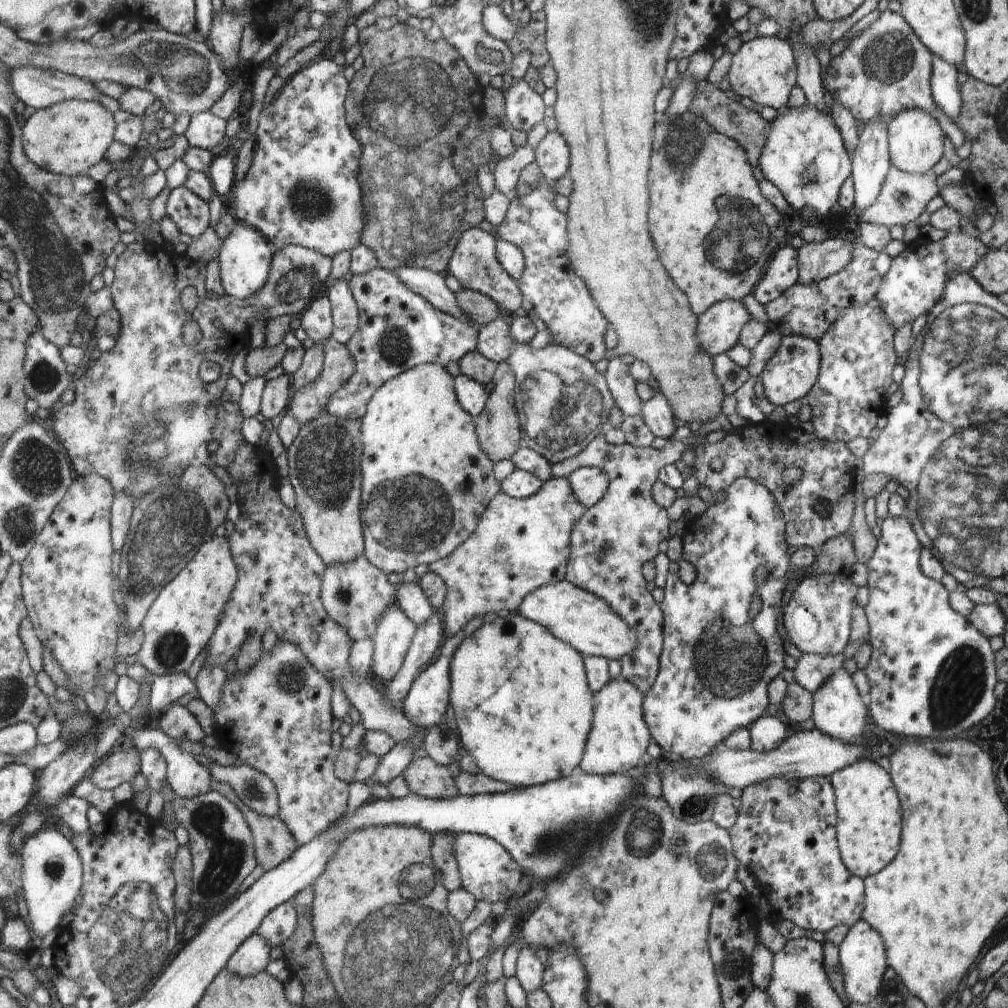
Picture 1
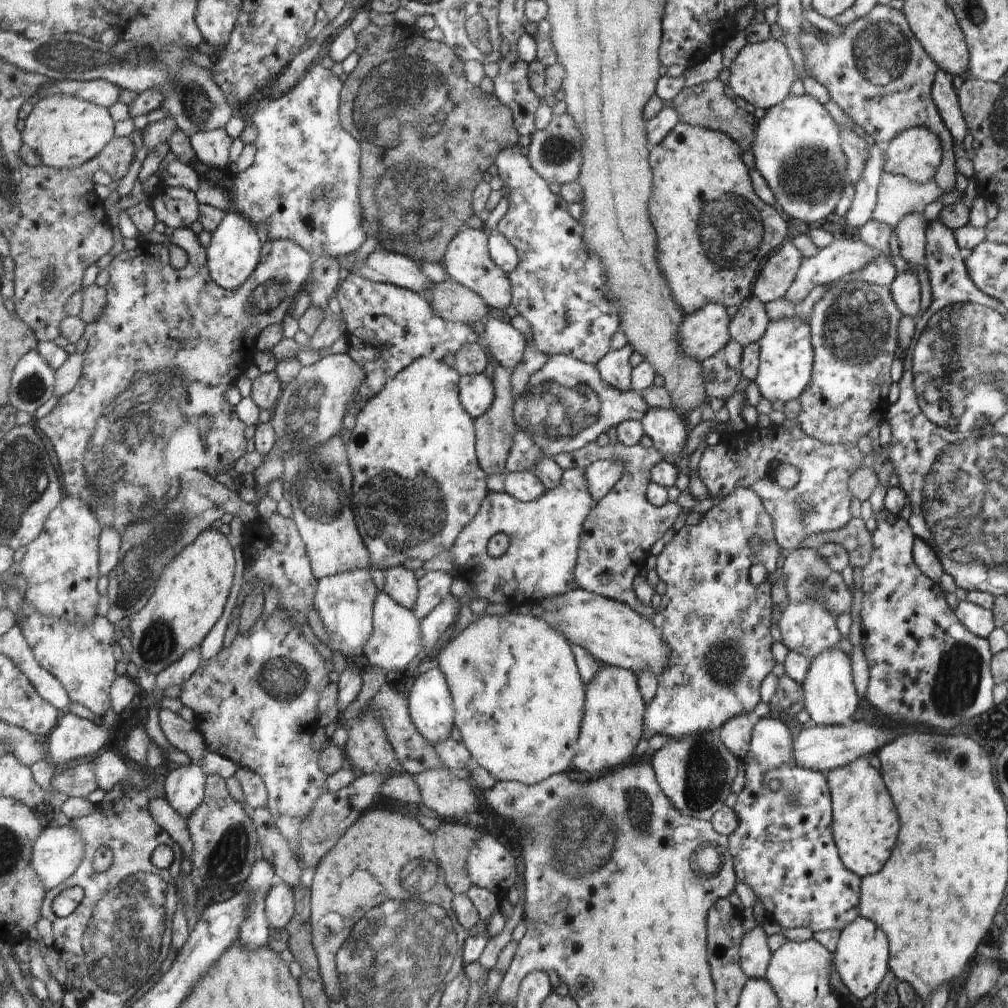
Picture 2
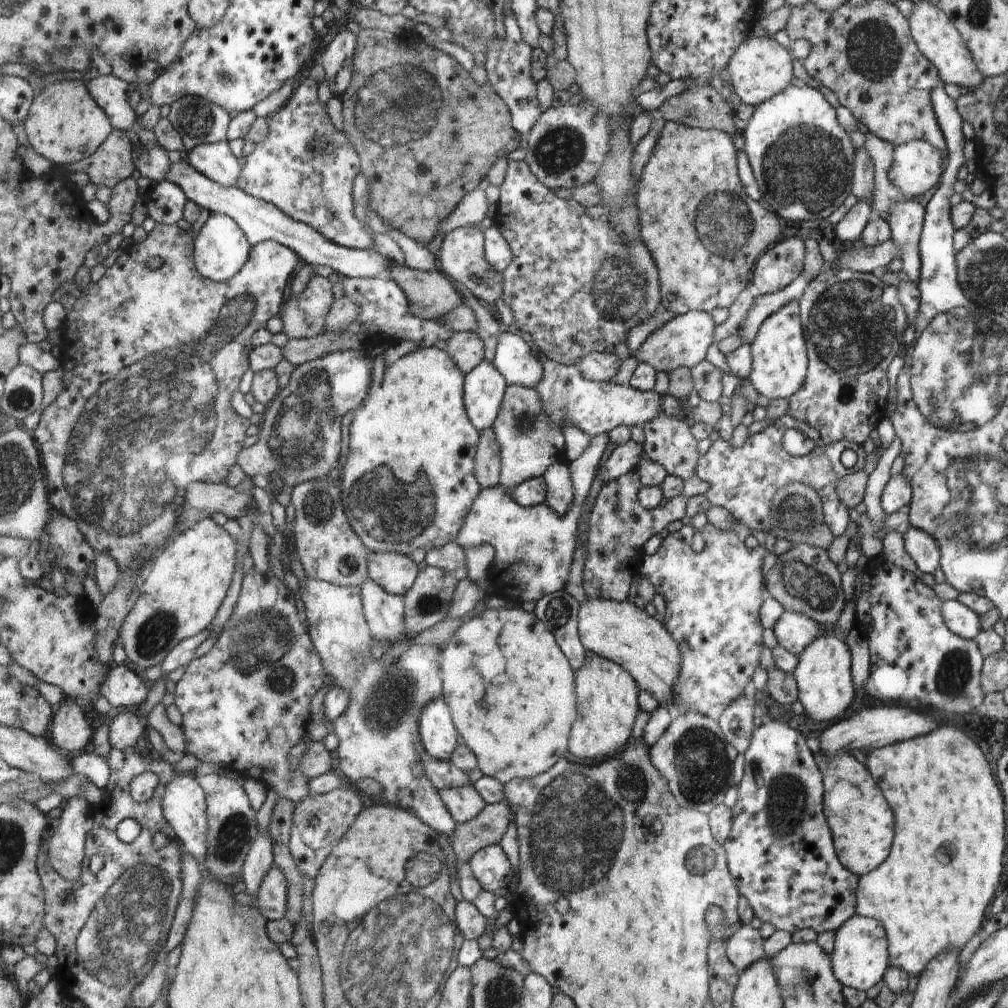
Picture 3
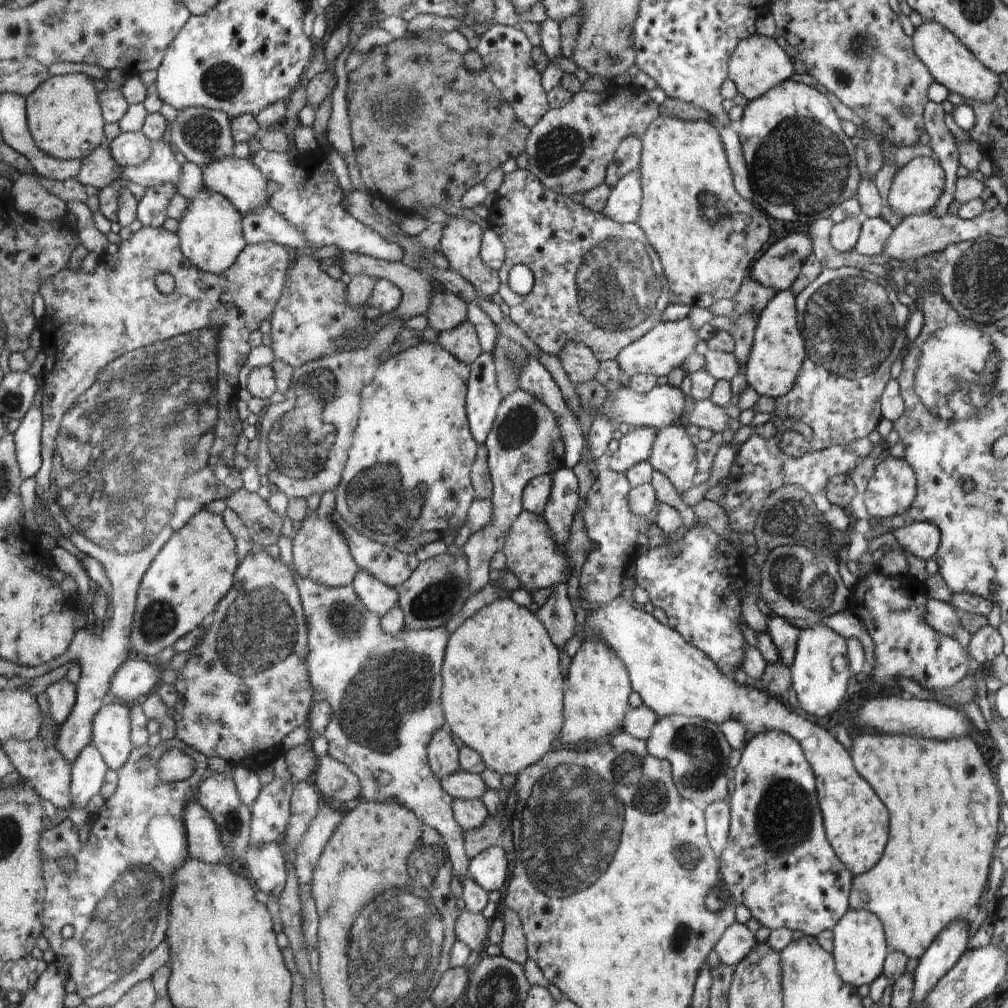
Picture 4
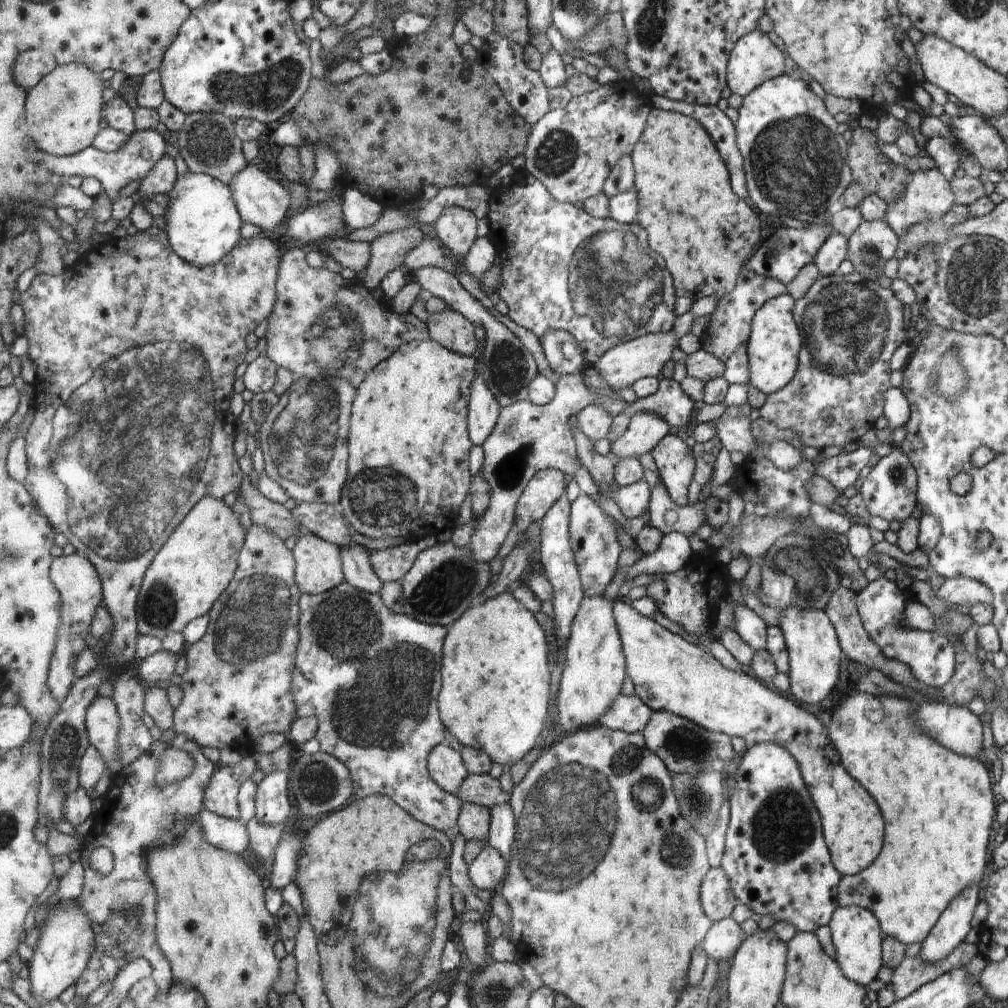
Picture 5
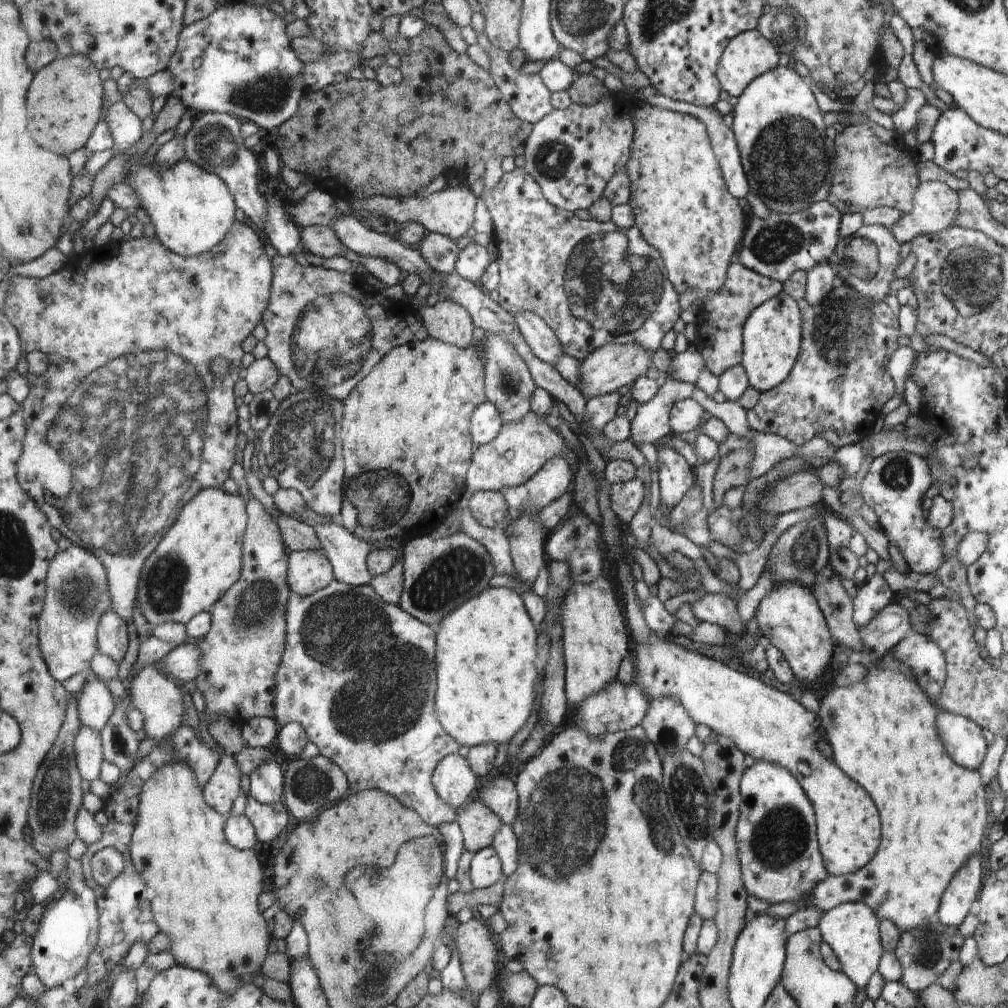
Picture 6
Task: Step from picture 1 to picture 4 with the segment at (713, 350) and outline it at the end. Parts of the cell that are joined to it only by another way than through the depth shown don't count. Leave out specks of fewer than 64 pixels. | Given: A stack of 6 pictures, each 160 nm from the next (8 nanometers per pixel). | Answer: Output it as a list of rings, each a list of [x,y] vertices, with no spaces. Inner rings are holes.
[[[688,318],[679,321],[660,322],[654,330],[647,332],[642,339],[635,340],[624,347],[615,359],[621,372],[626,374],[628,378],[639,374],[654,375],[655,377],[666,376],[670,370],[682,365],[684,358],[694,350],[696,342],[698,342],[698,336],[690,328]]]

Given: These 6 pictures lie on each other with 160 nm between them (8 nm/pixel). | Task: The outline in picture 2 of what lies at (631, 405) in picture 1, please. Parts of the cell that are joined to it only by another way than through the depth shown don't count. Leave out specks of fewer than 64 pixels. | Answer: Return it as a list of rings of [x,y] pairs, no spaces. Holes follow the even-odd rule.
[[[628,343],[618,350],[612,349],[608,351],[602,360],[595,364],[600,376],[610,386],[623,391],[631,388],[631,372],[633,368],[630,366],[629,358],[634,351],[634,347]]]

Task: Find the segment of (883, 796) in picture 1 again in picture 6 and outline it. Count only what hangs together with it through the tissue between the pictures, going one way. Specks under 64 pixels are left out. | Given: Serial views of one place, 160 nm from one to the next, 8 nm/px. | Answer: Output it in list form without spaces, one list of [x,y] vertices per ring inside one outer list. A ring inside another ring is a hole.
[[[651,632],[646,643],[634,643],[632,655],[636,684],[648,700],[676,697],[696,725],[706,725],[712,731],[731,738],[744,754],[750,754],[757,761],[772,762],[790,771],[812,803],[817,826],[817,841],[828,874],[853,873],[871,862],[881,839],[878,810],[870,796],[866,794],[866,790],[836,764],[831,744],[826,742],[827,732],[824,732],[823,724],[816,720],[817,714],[812,714],[805,707],[802,708],[794,698],[784,694],[784,688],[765,684],[761,679],[733,670],[725,662],[668,643],[656,633]]]

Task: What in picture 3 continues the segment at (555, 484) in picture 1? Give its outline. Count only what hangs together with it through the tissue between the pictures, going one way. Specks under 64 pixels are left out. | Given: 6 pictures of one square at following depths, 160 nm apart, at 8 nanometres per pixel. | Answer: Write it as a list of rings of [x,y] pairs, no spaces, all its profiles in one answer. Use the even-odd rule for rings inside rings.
[[[600,429],[590,436],[590,446],[576,460],[568,462],[571,481],[574,487],[573,507],[560,516],[546,502],[533,507],[518,504],[498,484],[495,487],[482,490],[474,499],[472,508],[464,520],[464,526],[459,530],[456,542],[463,548],[492,544],[495,556],[488,568],[488,582],[494,588],[495,603],[516,605],[528,600],[538,602],[543,596],[560,591],[564,586],[572,556],[576,550],[576,528],[580,504],[590,492],[592,480],[595,479],[598,464],[609,442],[609,434]]]

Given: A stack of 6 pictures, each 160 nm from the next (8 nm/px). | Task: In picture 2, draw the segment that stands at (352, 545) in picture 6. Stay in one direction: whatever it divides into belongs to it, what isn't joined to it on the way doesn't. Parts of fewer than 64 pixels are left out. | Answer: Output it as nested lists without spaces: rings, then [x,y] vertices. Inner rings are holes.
[[[378,590],[373,610],[373,631],[361,654],[368,658],[372,666],[380,666],[388,672],[403,672],[408,669],[407,664],[410,661],[415,661],[422,648],[420,621],[411,609],[392,600],[383,590]]]

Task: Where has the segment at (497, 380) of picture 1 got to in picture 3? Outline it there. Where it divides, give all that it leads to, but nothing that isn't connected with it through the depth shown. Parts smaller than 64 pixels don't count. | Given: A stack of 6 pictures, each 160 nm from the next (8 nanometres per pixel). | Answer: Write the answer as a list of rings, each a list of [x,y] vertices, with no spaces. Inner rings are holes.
[[[493,428],[483,430],[480,435],[479,450],[476,455],[477,480],[485,488],[499,484],[501,469],[500,449],[495,439]]]

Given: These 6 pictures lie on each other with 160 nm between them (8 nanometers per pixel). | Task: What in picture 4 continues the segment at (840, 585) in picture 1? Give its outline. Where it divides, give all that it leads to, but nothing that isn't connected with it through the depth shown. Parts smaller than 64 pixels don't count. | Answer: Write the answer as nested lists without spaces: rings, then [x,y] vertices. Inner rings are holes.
[[[772,614],[767,619],[766,632],[776,645],[779,660],[789,667],[795,660],[800,629],[788,623],[784,617]]]

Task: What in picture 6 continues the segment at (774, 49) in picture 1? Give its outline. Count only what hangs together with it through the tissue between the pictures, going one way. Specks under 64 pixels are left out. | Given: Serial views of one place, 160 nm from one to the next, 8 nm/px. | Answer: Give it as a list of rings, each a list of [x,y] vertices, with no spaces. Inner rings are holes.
[[[752,29],[737,34],[730,40],[726,50],[722,51],[716,76],[722,84],[722,90],[726,90],[730,96],[738,98],[752,80],[771,71],[776,64],[778,64],[778,52],[774,50],[774,46],[766,38],[762,38],[757,29]]]

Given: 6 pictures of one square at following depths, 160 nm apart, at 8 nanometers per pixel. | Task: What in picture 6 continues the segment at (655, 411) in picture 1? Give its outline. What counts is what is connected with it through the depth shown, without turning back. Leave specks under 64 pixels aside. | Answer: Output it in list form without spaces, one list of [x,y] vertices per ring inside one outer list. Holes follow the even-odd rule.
[[[662,448],[657,451],[657,455],[660,500],[671,511],[693,485],[694,469],[674,448]]]

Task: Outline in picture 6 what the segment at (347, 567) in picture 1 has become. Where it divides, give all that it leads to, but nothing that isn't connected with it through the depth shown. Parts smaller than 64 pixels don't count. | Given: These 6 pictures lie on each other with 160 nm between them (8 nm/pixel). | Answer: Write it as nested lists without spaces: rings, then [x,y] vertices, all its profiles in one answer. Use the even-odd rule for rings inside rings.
[[[332,580],[326,587],[311,595],[300,596],[290,593],[284,609],[285,618],[285,647],[282,651],[279,667],[274,675],[275,710],[271,717],[278,728],[286,723],[300,723],[307,730],[308,740],[316,744],[319,754],[337,764],[347,776],[350,794],[356,794],[368,789],[380,789],[391,793],[403,805],[419,813],[429,825],[437,826],[458,818],[455,806],[449,805],[438,796],[432,784],[432,775],[436,766],[446,755],[456,753],[458,741],[450,734],[446,734],[440,726],[438,714],[434,712],[434,690],[436,690],[436,662],[434,662],[434,626],[426,626],[423,621],[416,620],[410,613],[404,612],[397,604],[388,604],[379,593],[368,585],[349,585],[339,580]]]

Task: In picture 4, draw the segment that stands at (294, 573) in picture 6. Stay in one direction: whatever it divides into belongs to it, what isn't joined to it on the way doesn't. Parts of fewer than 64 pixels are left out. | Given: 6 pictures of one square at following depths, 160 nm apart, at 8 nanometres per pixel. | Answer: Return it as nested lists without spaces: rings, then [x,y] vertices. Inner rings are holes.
[[[330,514],[316,518],[307,517],[302,527],[293,539],[293,565],[296,572],[304,578],[312,579],[319,585],[330,587],[345,587],[352,584],[358,570],[360,570],[354,557],[351,555],[350,545],[343,536],[342,529],[335,524]]]

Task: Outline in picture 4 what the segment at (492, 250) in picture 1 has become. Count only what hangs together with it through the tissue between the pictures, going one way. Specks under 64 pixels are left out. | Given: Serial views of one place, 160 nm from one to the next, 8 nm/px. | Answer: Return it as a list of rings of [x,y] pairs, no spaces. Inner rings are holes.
[[[459,214],[449,218],[445,224],[446,228],[443,229],[438,246],[439,252],[448,259],[449,265],[455,273],[460,273],[468,282],[471,282],[480,294],[491,297],[500,288],[499,271],[484,264],[481,258],[480,244],[483,244],[483,242],[480,242],[480,238],[483,238],[482,228],[478,226],[478,223],[470,222],[470,219],[460,218]]]

